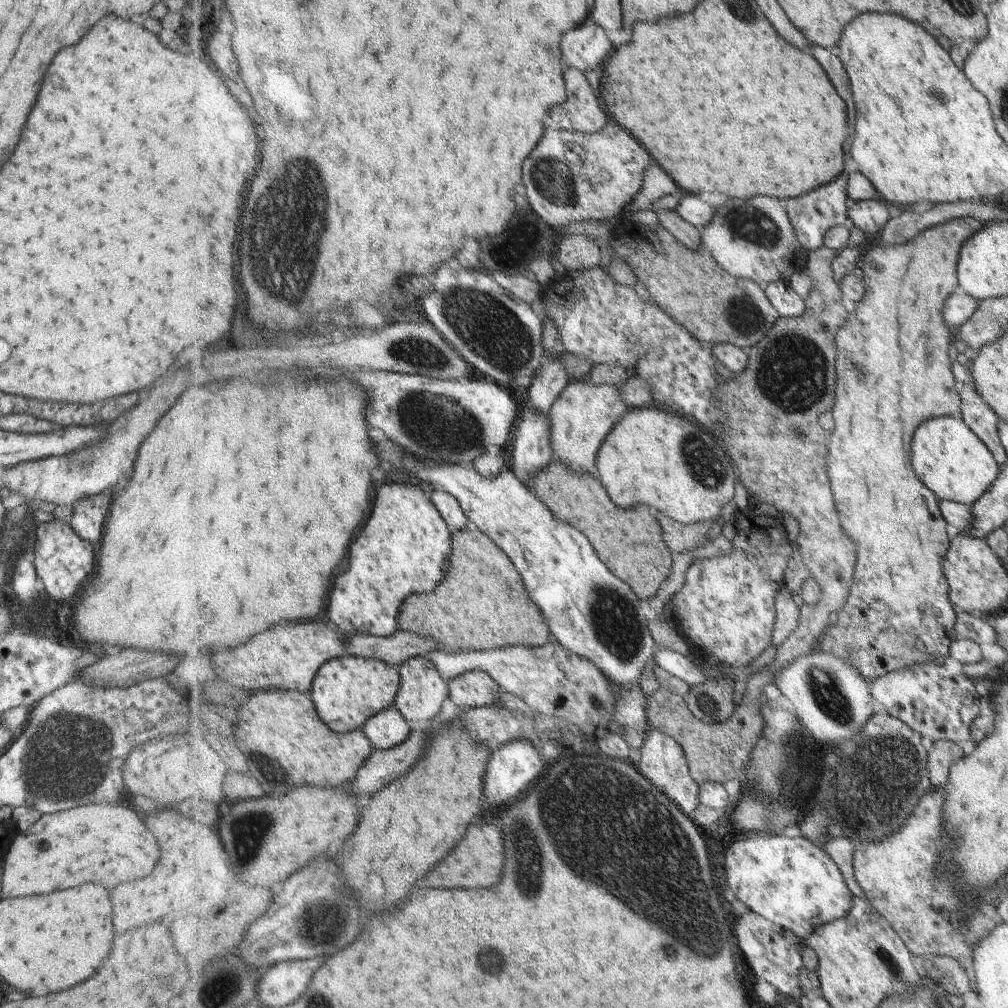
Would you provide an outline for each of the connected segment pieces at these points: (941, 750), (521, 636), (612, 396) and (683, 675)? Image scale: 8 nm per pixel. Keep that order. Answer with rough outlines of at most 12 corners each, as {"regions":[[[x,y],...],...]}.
{"regions":[[[932,741],[933,787],[946,787],[949,767],[962,751],[953,741]],[[453,532],[435,592],[400,630],[449,652],[547,645],[550,624],[511,557]],[[572,381],[552,406],[552,449],[581,475],[633,408],[622,388]],[[659,646],[654,658],[691,685],[710,681],[689,657]]]}

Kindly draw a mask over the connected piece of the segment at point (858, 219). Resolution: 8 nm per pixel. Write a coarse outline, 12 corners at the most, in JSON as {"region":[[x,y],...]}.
{"region":[[877,197],[848,202],[848,215],[864,235],[880,232],[888,205]]}

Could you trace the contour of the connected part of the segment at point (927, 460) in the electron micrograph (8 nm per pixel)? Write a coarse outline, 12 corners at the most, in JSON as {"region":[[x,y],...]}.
{"region":[[957,416],[923,422],[911,464],[939,502],[971,506],[998,478]]}

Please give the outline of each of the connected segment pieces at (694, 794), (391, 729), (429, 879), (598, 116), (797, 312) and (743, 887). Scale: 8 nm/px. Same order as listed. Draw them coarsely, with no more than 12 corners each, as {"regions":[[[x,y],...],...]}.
{"regions":[[[651,727],[640,772],[694,818],[700,785],[683,747]],[[396,704],[372,716],[363,730],[375,750],[395,748],[411,734]],[[494,822],[469,826],[451,856],[421,882],[489,888],[505,846]],[[582,70],[563,73],[569,98],[555,126],[596,133],[609,111]],[[786,281],[764,287],[781,317],[806,313],[804,299]],[[803,836],[727,847],[738,900],[805,939],[847,917],[842,869]]]}

